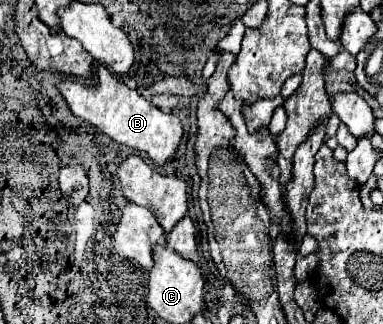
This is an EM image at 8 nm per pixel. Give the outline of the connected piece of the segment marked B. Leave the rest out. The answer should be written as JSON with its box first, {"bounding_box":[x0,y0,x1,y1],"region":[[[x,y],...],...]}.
{"bounding_box":[56,65,182,163],"region":[[[98,65],[96,73],[96,85],[82,85],[76,79],[60,81],[56,83],[60,95],[64,97],[68,109],[82,121],[98,127],[104,135],[108,135],[112,141],[144,151],[148,157],[152,157],[152,163],[166,163],[180,139],[182,139],[182,123],[172,113],[162,113],[158,107],[154,107],[150,101],[146,101],[138,91],[126,87],[118,77],[114,77],[104,65]]]}

